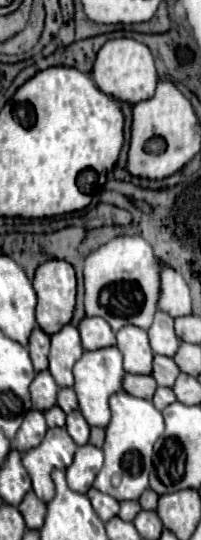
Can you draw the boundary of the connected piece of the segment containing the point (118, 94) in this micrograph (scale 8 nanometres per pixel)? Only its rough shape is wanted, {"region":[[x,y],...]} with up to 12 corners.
{"region":[[118,38],[100,48],[92,78],[138,104],[158,84],[148,46]]}

